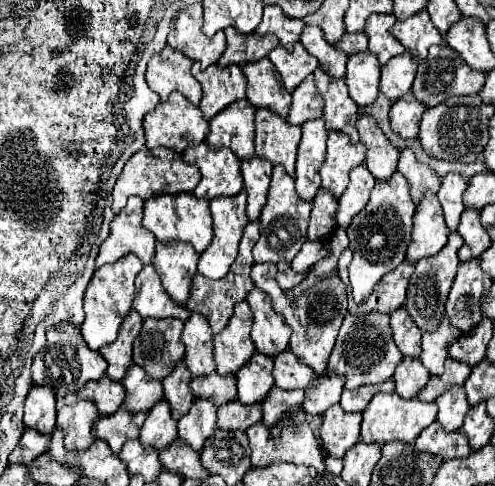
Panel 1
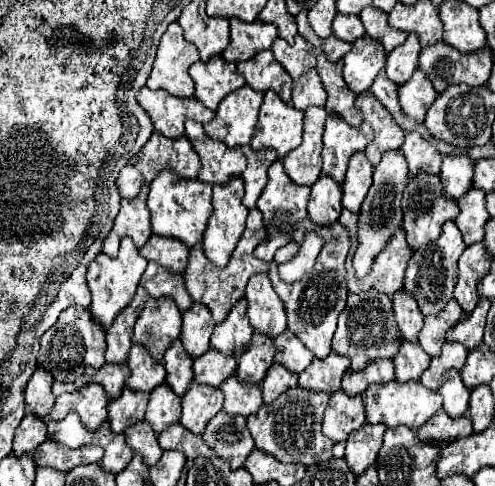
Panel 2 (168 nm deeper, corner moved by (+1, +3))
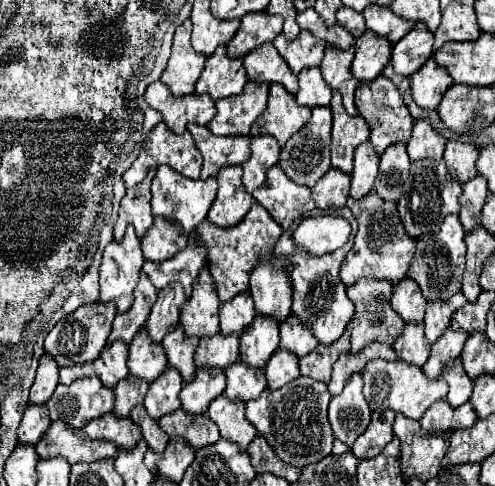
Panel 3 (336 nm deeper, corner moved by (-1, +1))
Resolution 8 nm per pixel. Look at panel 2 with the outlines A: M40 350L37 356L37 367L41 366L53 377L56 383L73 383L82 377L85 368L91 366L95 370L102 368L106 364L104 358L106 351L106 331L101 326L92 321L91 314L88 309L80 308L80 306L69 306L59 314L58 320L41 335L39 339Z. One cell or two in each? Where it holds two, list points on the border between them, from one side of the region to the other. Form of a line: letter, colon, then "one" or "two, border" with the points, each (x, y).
A: one

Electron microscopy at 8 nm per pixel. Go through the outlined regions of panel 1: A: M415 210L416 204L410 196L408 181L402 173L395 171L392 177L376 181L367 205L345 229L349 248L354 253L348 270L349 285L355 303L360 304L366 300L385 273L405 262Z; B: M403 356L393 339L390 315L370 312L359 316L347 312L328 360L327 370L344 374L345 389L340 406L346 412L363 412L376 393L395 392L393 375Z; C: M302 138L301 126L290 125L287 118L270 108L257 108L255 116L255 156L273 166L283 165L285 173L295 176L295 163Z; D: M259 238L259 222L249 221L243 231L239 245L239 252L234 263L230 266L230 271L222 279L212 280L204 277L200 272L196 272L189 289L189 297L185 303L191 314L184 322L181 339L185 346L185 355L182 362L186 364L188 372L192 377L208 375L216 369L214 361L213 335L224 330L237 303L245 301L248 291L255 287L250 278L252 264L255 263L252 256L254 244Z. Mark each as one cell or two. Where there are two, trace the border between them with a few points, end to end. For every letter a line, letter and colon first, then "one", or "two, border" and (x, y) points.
A: one
B: two, border (392, 378), (387, 378), (378, 383), (361, 384), (353, 389), (345, 388)
C: one
D: two, border (191, 312), (199, 312), (209, 324), (213, 334)

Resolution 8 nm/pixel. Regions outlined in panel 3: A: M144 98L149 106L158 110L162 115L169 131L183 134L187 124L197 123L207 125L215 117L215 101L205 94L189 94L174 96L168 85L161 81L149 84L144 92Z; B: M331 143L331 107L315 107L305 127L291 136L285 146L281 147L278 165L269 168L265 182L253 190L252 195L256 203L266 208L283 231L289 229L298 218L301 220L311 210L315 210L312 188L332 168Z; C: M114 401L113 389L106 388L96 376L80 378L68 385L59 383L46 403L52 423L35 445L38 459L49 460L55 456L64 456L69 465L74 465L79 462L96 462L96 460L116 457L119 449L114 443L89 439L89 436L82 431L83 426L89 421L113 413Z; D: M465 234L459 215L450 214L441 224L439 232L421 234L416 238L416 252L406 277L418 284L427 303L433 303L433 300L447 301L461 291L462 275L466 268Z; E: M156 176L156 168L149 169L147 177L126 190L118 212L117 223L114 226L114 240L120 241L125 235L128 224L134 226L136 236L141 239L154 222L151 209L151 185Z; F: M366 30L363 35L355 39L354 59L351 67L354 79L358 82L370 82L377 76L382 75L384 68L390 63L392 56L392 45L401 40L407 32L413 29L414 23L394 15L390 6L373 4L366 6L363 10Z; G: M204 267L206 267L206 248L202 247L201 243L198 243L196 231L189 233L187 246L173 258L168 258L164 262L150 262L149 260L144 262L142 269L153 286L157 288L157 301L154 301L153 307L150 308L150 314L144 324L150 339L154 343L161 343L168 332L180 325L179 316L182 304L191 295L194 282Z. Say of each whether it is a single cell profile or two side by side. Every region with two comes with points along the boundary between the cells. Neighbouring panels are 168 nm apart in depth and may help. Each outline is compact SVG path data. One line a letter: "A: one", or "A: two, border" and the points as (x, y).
A: one
B: two, border (278, 165), (288, 177), (311, 189)
C: two, border (52, 421), (65, 421), (73, 427), (81, 429)
D: one
E: one
F: two, border (366, 29), (368, 28), (379, 35), (383, 35), (391, 45)
G: two, border (157, 291), (171, 282), (178, 282), (188, 296)

